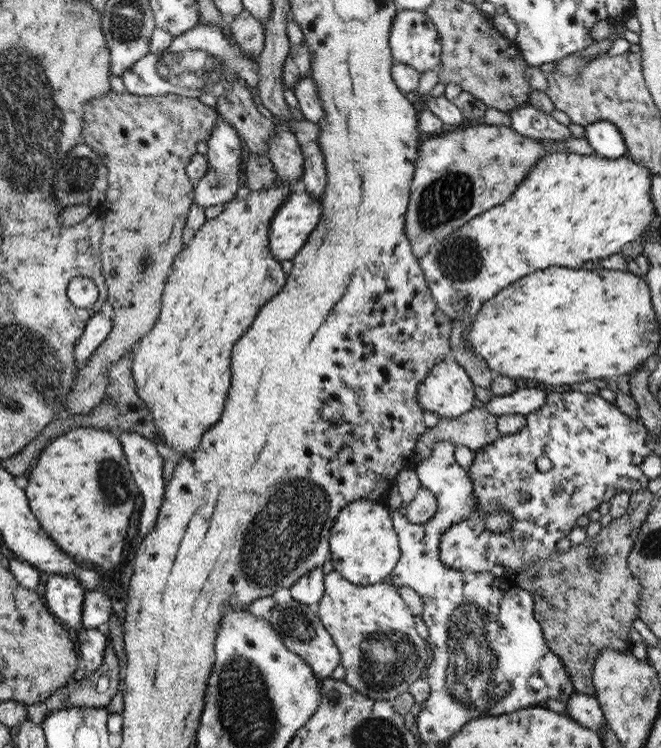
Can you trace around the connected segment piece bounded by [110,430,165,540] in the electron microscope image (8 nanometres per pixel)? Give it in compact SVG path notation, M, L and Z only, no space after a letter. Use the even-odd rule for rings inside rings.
M111 430L110 432L119 436L121 444L125 445L126 456L129 457L129 464L133 471L134 480L137 480L138 488L141 489L143 504L139 522L139 536L142 540L144 536L150 534L150 529L156 525L162 503L165 500L164 478L162 477L164 476L162 473L164 458L158 453L156 442L151 441L145 436L130 430Z

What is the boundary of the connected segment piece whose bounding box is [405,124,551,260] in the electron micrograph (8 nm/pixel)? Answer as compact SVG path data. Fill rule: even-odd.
M476 125L443 133L439 138L426 139L418 147L415 174L409 189L409 203L405 212L405 233L413 255L420 260L432 245L446 239L450 233L502 204L530 174L531 169L551 150L544 147L542 139L524 136L510 125Z

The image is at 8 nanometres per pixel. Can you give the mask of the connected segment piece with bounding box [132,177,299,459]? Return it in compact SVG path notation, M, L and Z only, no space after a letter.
M279 179L275 181L275 184L269 190L250 192L249 196L242 198L242 200L232 199L227 202L224 207L224 211L216 218L210 218L202 224L202 227L196 231L196 235L188 241L188 245L182 249L182 252L178 254L176 262L173 264L173 271L170 272L169 280L166 284L164 295L161 302L161 314L158 317L156 326L150 329L136 344L134 349L133 360L133 376L137 383L137 392L140 393L142 400L145 401L146 407L150 409L153 419L156 421L157 432L160 435L160 443L172 447L174 452L179 454L179 458L182 459L188 451L194 451L200 444L200 439L208 429L210 429L218 419L222 416L226 398L230 390L230 382L232 380L232 373L230 368L230 358L232 356L233 346L240 340L240 337L246 333L250 328L250 325L254 322L255 316L258 311L270 301L280 290L285 286L287 279L286 272L282 269L282 263L280 259L276 259L272 253L270 253L270 226L274 216L277 216L278 208L289 199L292 192L296 192L299 187L285 186L283 181Z

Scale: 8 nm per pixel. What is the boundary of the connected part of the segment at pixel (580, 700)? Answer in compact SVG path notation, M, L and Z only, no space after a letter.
M574 692L565 704L566 714L578 724L591 728L594 732L600 732L602 726L607 724L603 710L594 696Z

